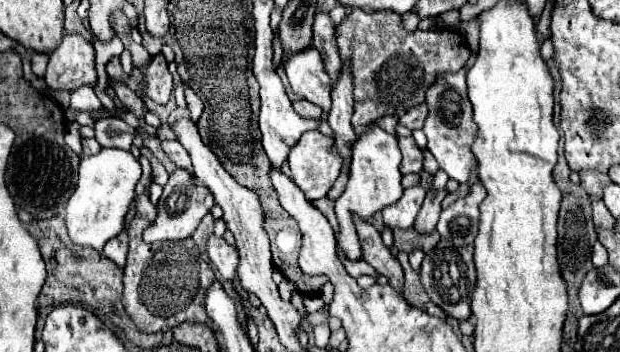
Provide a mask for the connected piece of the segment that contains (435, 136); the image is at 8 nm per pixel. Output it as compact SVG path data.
M460 68L458 72L438 74L434 84L426 92L426 104L430 108L424 124L424 132L428 136L428 150L450 178L458 180L460 184L468 184L470 170L476 166L474 154L470 150L472 142L476 140L476 124L472 120L472 104L466 94L466 68Z

